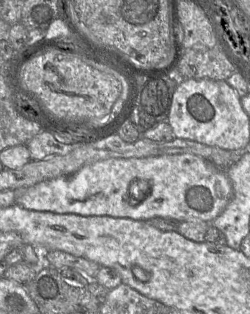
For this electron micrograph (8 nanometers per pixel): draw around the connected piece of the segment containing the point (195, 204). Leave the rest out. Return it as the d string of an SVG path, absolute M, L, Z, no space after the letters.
M190 153L160 155L144 158L109 158L89 163L70 176L39 182L24 190L16 203L33 211L48 211L81 216L111 216L145 221L154 217L179 222L202 220L211 223L233 196L226 172L206 159Z

